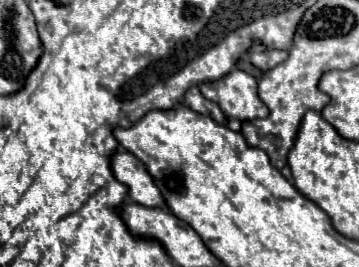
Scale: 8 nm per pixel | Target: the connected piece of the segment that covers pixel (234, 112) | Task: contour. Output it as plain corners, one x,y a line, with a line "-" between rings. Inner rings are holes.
238,68
216,82
200,84
200,92
216,102
228,118
246,122
268,116
268,106
258,98
256,80

